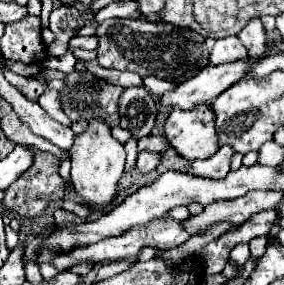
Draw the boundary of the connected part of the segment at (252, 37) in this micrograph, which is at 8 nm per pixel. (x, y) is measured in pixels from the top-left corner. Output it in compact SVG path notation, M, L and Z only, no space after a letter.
M249 22L249 24L239 32L239 40L243 42L243 46L247 48L249 56L253 56L253 58L259 58L259 56L265 54L265 50L267 50L267 46L265 46L267 36L265 36L265 32L263 32L261 22Z

